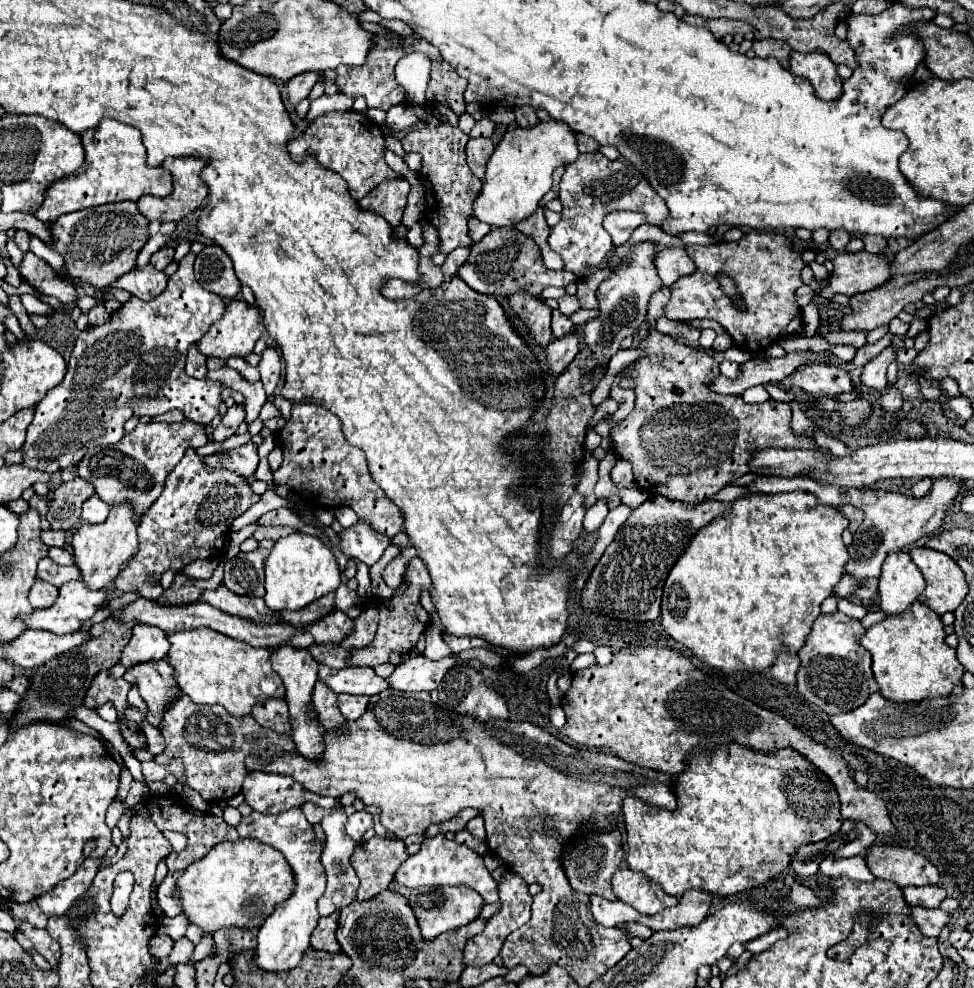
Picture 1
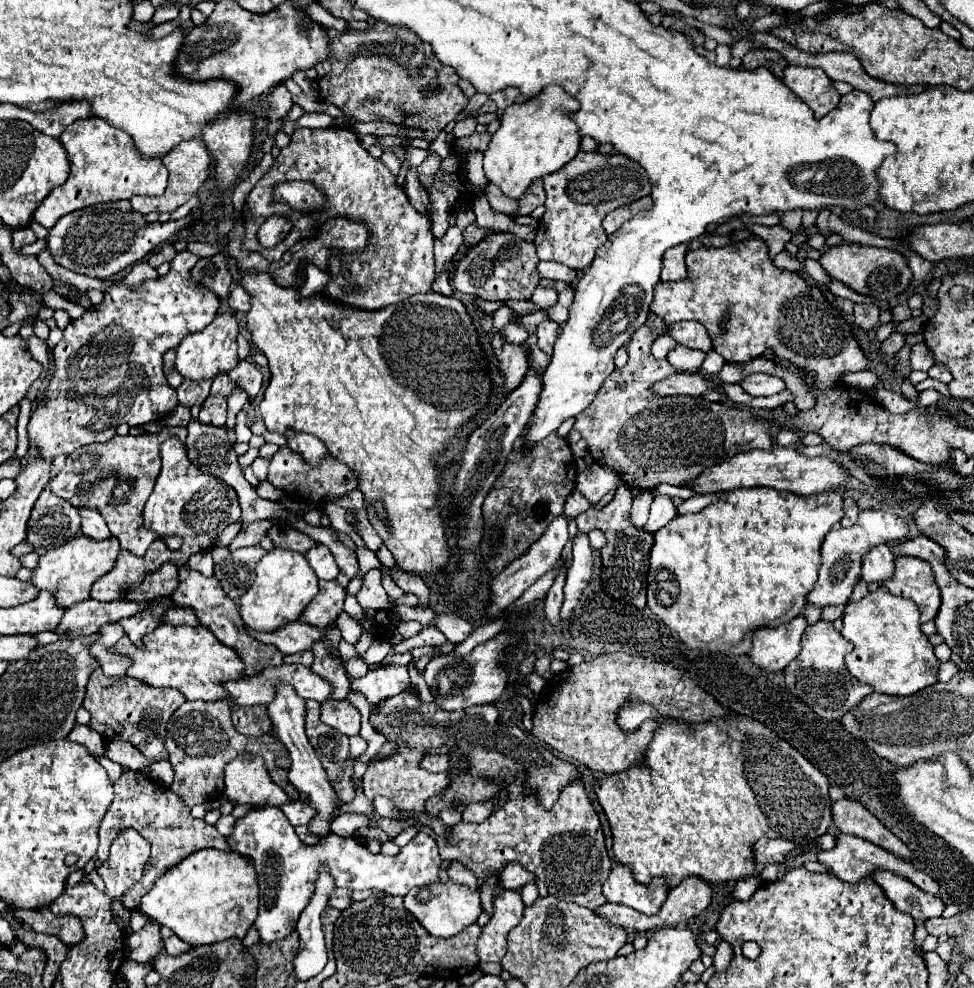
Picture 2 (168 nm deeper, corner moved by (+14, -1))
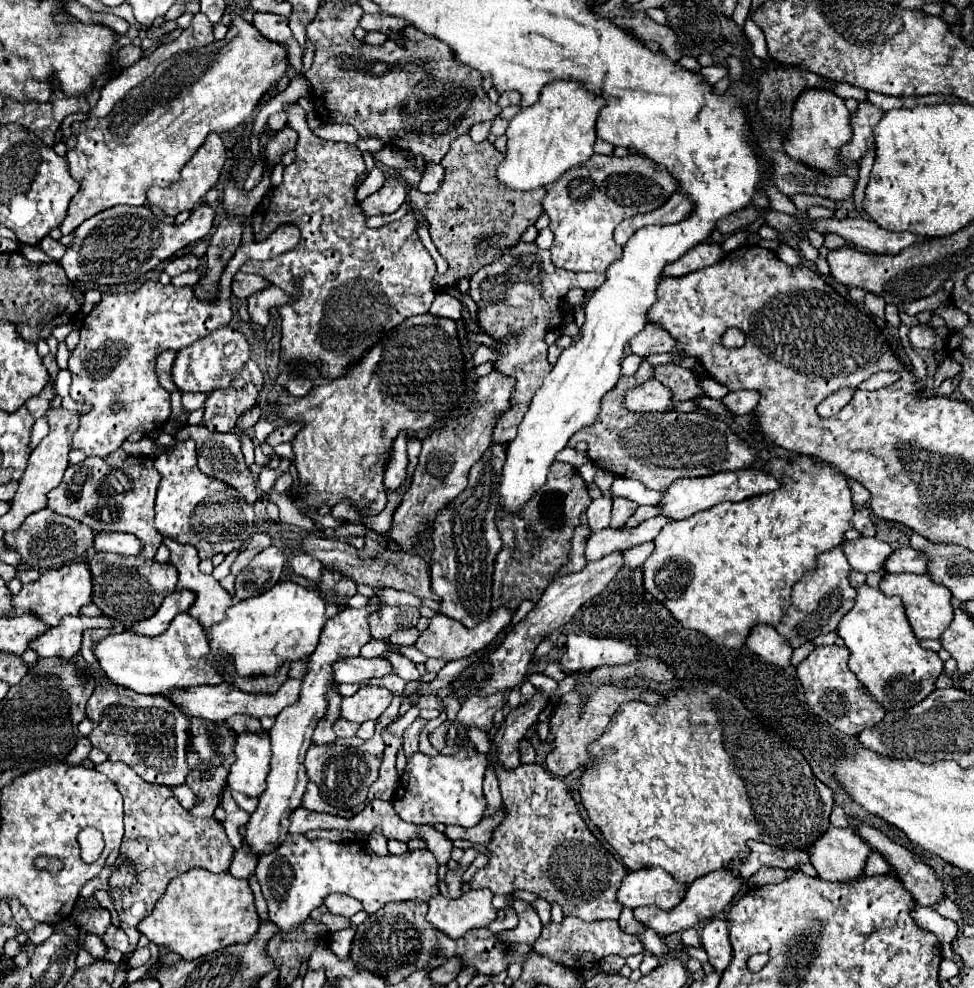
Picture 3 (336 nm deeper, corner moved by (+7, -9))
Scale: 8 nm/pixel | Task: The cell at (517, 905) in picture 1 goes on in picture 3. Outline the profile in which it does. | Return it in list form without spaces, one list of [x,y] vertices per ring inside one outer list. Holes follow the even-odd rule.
[[[515,898],[513,910],[517,912],[517,918],[519,918],[517,928],[499,932],[497,940],[501,938],[501,944],[505,944],[507,948],[513,946],[513,944],[529,944],[531,946],[541,934],[541,920],[539,920],[535,908],[531,904],[527,904],[525,900]]]

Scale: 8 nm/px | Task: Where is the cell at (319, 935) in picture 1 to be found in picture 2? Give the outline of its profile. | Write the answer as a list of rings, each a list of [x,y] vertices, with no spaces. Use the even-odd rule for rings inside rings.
[[[326,908],[322,912],[322,930],[326,936],[328,952],[332,952],[332,928],[334,928],[334,922],[338,920],[338,916],[340,916],[340,910],[336,910],[336,908]]]

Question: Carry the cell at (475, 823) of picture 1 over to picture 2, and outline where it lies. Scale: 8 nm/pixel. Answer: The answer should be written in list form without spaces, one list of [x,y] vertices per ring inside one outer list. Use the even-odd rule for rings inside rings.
[[[486,800],[486,802],[476,802],[464,808],[462,812],[462,820],[464,822],[482,822],[486,820],[494,810],[494,800]]]

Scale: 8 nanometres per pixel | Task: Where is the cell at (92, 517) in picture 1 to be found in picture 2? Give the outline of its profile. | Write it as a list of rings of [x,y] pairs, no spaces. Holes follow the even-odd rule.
[[[80,510],[80,516],[82,516],[82,534],[88,536],[88,538],[94,538],[94,540],[108,540],[112,534],[106,526],[106,522],[102,520],[102,516],[94,510]]]

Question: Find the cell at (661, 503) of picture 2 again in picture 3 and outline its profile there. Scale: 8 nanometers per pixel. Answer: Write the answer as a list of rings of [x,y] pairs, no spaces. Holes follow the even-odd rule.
[[[643,542],[639,546],[633,546],[633,548],[627,548],[623,550],[623,562],[627,568],[637,568],[645,562],[645,558],[653,552],[653,542]]]

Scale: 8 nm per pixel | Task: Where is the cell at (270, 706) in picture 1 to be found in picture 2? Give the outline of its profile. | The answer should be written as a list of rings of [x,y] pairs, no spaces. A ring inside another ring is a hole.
[[[266,706],[254,708],[232,708],[232,722],[234,728],[246,736],[264,736],[270,732],[272,722],[266,714]]]

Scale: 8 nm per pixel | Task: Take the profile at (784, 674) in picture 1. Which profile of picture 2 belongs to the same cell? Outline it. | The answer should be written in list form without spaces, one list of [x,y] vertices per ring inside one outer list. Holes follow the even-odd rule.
[[[796,616],[778,628],[758,628],[752,636],[750,658],[766,672],[784,670],[800,652],[800,636],[806,630],[806,620]]]

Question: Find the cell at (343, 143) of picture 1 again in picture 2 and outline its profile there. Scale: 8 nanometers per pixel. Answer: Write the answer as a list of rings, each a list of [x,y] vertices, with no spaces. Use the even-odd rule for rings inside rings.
[[[334,126],[324,130],[294,130],[290,144],[280,150],[280,156],[274,160],[272,168],[246,198],[246,204],[242,208],[242,220],[246,228],[242,248],[248,252],[258,252],[266,260],[276,262],[296,242],[316,236],[316,232],[336,216],[346,216],[354,222],[366,222],[370,240],[366,248],[356,254],[338,252],[330,256],[326,272],[330,274],[330,278],[348,274],[350,288],[334,288],[334,296],[328,296],[328,300],[344,304],[346,308],[364,308],[368,312],[374,312],[402,302],[414,294],[430,292],[430,286],[434,282],[434,238],[430,232],[430,220],[408,202],[404,190],[396,186],[396,176],[392,176],[380,160],[372,158],[368,150],[364,150],[358,136],[350,128]],[[290,180],[312,182],[326,196],[326,204],[314,212],[294,212],[294,208],[276,202],[272,194],[274,186]],[[272,214],[286,214],[294,222],[294,228],[282,244],[274,248],[262,248],[264,252],[258,252],[256,232],[260,224]]]

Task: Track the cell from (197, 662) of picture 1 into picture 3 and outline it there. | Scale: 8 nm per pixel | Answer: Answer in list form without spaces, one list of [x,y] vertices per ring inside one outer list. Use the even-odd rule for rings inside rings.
[[[179,614],[173,618],[169,628],[155,636],[137,636],[131,630],[121,634],[109,634],[95,646],[95,656],[105,670],[105,674],[119,686],[131,688],[139,694],[161,694],[173,692],[173,688],[195,688],[201,684],[217,686],[223,676],[217,670],[217,662],[207,660],[209,640],[201,622],[189,614]]]

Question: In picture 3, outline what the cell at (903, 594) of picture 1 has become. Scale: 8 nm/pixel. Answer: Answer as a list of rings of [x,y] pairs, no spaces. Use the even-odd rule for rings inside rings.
[[[857,538],[851,542],[845,542],[845,556],[853,570],[869,574],[877,572],[885,576],[885,560],[891,556],[891,546],[881,542],[879,538]]]

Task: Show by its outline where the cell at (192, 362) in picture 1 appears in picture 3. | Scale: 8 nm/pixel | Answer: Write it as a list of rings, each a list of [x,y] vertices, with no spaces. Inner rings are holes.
[[[165,350],[159,354],[157,358],[157,376],[159,376],[159,384],[167,390],[167,392],[177,392],[177,386],[173,384],[173,378],[171,378],[171,368],[173,368],[173,362],[175,362],[175,352],[173,350]]]

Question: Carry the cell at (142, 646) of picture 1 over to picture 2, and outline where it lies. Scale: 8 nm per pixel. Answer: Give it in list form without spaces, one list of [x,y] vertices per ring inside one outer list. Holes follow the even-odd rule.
[[[154,598],[150,608],[146,608],[144,612],[138,612],[130,618],[122,618],[120,624],[122,624],[126,636],[132,642],[142,644],[142,636],[146,632],[152,632],[162,622],[162,614],[166,612],[166,608],[170,608],[170,604],[172,604],[170,598]]]

